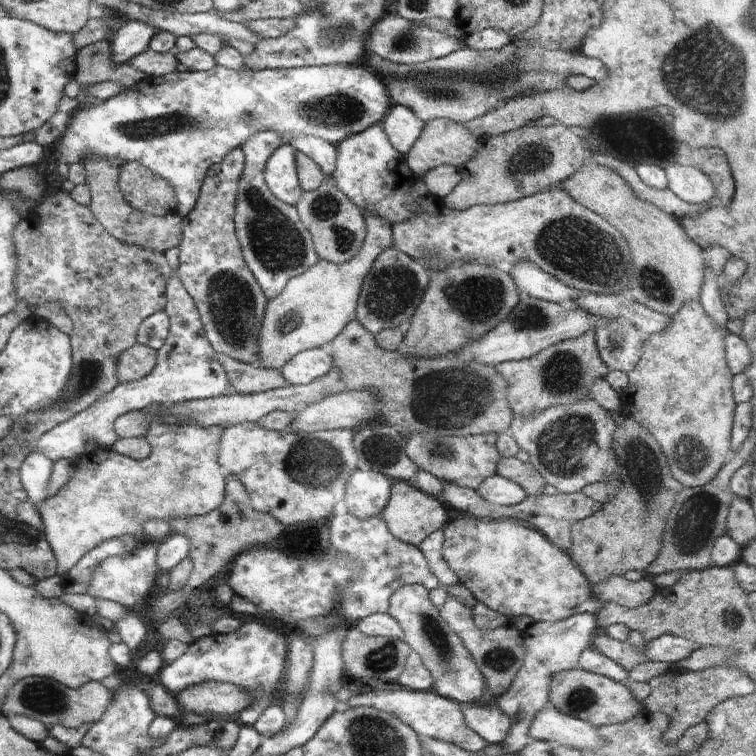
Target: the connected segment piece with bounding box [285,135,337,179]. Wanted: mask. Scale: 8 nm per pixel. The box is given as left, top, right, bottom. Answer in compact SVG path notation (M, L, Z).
M312 135L293 137L285 143L290 143L297 151L311 158L322 169L326 178L331 179L337 161L337 148L333 144Z

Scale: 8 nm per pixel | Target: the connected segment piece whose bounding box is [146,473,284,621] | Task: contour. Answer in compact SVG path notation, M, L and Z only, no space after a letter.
M225 473L225 479L225 497L216 510L188 518L178 515L169 518L172 533L182 533L190 537L189 555L193 558L193 571L184 588L152 595L148 599L146 612L151 617L162 621L170 614L182 611L190 595L194 594L197 588L203 588L204 584L208 584L208 580L216 578L220 572L225 572L237 554L268 544L272 538L282 534L282 523L271 514L257 511L251 505L248 491L235 474Z

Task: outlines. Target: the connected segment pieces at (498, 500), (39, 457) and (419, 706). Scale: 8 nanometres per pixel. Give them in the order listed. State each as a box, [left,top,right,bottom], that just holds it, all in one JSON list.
[[476,474,528,506],[19,451,54,508],[339,688,488,753]]

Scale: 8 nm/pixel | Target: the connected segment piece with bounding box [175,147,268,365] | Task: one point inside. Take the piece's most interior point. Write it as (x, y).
(212, 268)

